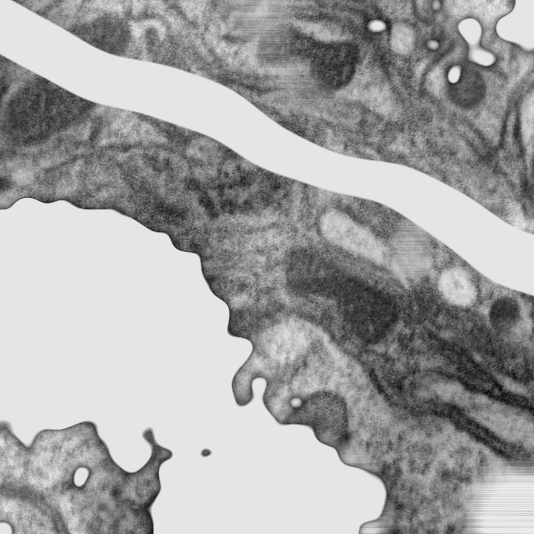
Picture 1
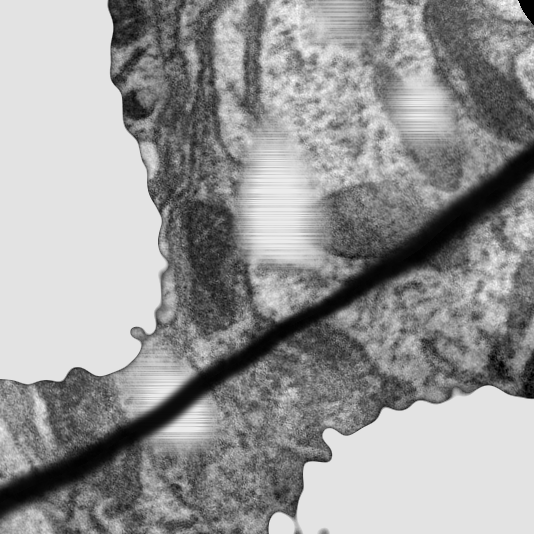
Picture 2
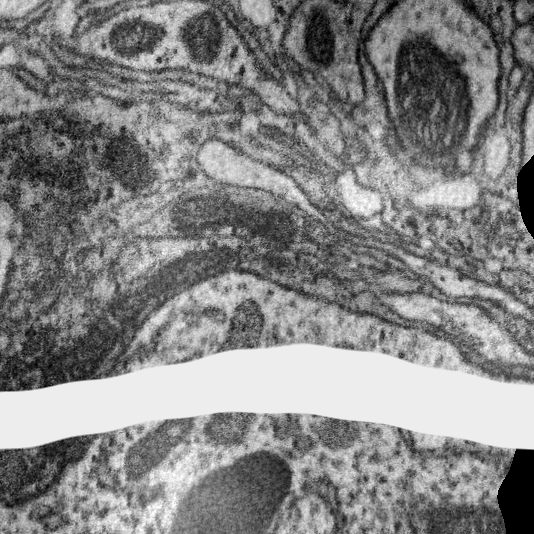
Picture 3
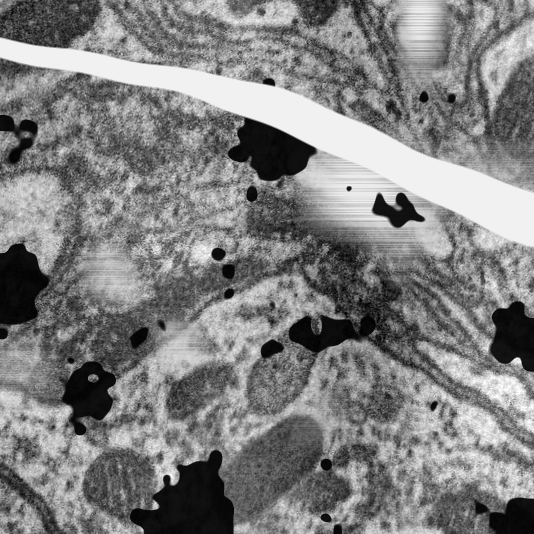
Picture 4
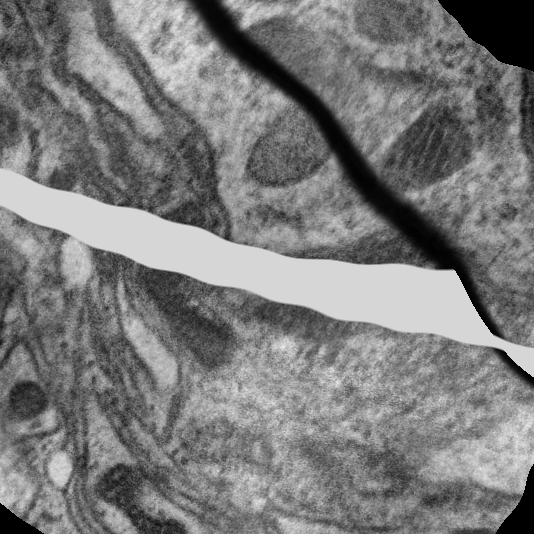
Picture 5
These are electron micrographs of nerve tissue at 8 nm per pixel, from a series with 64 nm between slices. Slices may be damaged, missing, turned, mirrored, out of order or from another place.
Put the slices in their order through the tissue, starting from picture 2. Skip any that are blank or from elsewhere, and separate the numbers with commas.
2, 1, 5, 4, 3

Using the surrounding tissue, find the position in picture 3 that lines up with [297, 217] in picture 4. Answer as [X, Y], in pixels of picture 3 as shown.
[222, 211]

